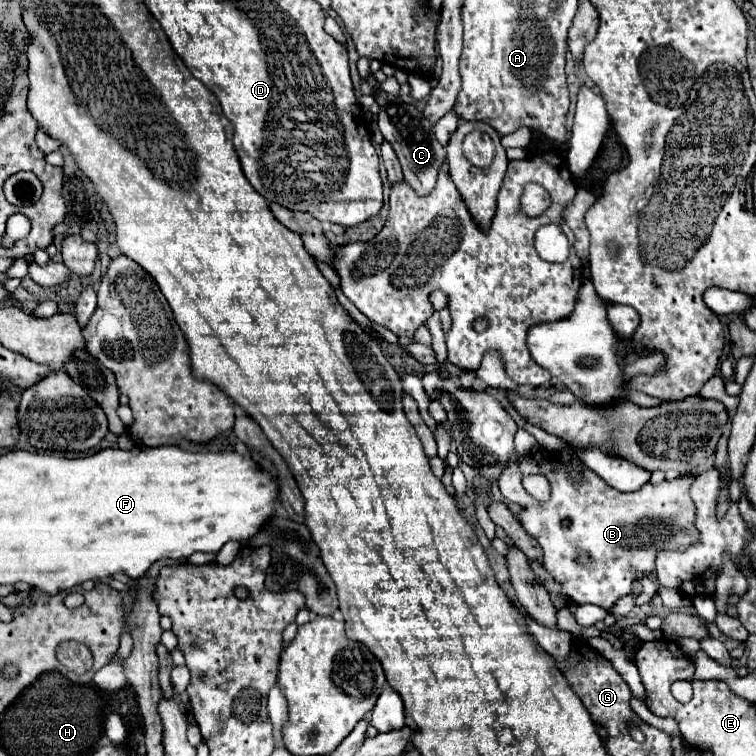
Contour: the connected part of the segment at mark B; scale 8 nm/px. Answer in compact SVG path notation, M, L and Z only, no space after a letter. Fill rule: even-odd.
M539 449L531 455L519 455L505 471L501 473L499 485L501 493L507 501L519 505L519 523L523 529L535 537L543 549L543 569L561 583L563 595L569 597L577 605L593 603L603 609L609 609L615 605L617 599L633 595L635 587L629 583L629 567L633 567L639 575L649 575L655 571L655 553L661 549L671 549L671 551L685 551L695 539L697 539L697 529L695 529L695 503L689 495L689 487L693 483L695 475L687 473L681 475L673 481L661 481L657 485L645 483L639 491L635 493L623 493L613 487L609 487L597 473L589 471L587 467L581 469L581 483L575 483L571 479L571 469L563 465L559 453ZM527 475L545 475L551 483L551 497L545 503L539 503L533 499L521 485L523 477ZM649 539L649 547L643 547L641 543Z

